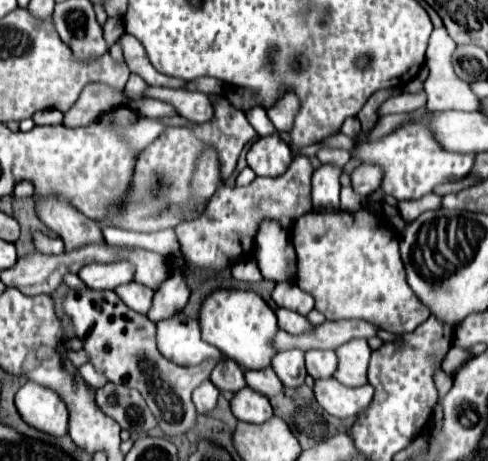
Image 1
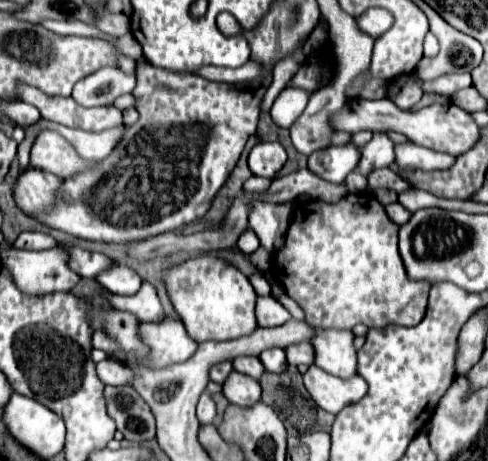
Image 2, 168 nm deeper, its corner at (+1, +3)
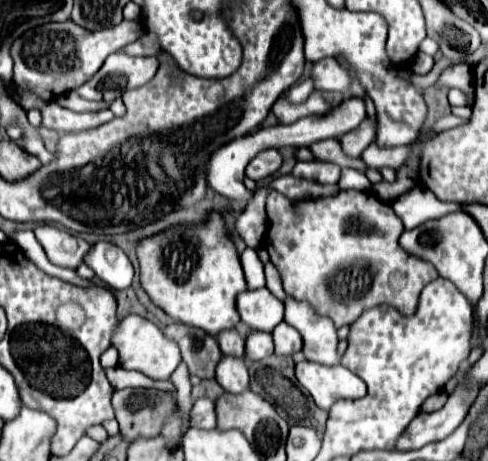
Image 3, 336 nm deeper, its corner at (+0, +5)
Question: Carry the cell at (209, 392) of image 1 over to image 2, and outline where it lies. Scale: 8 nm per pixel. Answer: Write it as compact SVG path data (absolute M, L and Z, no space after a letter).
M204 392L198 402L198 420L200 420L200 424L212 424L214 418L216 418L216 404L210 398L210 394Z

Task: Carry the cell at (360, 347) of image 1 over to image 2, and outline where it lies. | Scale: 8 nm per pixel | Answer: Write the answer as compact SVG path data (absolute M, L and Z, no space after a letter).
M314 328L310 344L314 348L314 364L338 378L356 374L354 334L338 328Z

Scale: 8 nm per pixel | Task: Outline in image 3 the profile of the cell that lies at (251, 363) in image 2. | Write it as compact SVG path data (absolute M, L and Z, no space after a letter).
M225 330L217 336L219 348L225 356L235 356L235 358L245 358L245 340L237 330Z

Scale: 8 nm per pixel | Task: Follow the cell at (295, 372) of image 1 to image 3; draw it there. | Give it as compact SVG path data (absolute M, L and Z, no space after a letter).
M251 332L245 340L245 356L249 360L261 360L271 356L273 350L273 336L267 332Z

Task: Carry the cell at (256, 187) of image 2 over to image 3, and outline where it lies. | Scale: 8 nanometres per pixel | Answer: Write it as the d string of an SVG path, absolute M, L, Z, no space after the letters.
M341 190L329 198L291 202L279 192L269 192L267 196L267 216L269 232L267 240L273 246L271 260L285 282L285 292L301 302L307 302L319 316L327 316L337 328L355 322L365 310L387 304L405 316L413 316L419 304L421 290L433 282L439 274L433 264L409 256L399 246L399 234L405 230L401 220L395 216L393 208L379 200L373 190Z

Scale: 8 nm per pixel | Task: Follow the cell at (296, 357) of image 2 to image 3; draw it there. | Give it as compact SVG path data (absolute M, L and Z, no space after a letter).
M281 322L271 334L273 334L277 356L293 356L295 352L303 350L301 334L293 326L289 326L287 322Z

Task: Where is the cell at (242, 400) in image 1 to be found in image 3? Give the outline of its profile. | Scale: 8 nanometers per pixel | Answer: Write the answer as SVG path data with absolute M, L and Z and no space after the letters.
M223 356L221 362L217 364L215 380L223 386L225 392L231 392L231 394L241 394L249 390L249 372L245 362L241 362L241 358Z

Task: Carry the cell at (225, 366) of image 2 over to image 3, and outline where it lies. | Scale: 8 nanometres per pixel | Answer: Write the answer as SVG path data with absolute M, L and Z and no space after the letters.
M169 324L165 334L179 344L183 362L187 362L191 374L199 378L215 378L215 368L223 354L213 336L183 324Z

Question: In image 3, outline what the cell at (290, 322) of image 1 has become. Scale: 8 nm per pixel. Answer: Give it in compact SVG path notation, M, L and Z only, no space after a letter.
M259 288L237 296L237 310L241 314L241 322L251 330L271 332L283 320L285 306L267 288Z

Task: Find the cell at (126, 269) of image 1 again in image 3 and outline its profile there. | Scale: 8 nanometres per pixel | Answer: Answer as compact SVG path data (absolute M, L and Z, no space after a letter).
M39 226L33 230L39 244L43 246L47 258L55 266L77 270L77 266L83 262L85 254L91 250L91 246L77 236L67 234L65 230L53 228L53 226Z

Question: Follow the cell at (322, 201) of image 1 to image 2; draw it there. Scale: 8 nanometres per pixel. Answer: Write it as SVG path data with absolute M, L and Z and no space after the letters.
M350 140L342 146L330 146L312 152L308 156L308 170L332 184L342 184L344 178L356 170L358 160L360 148Z

